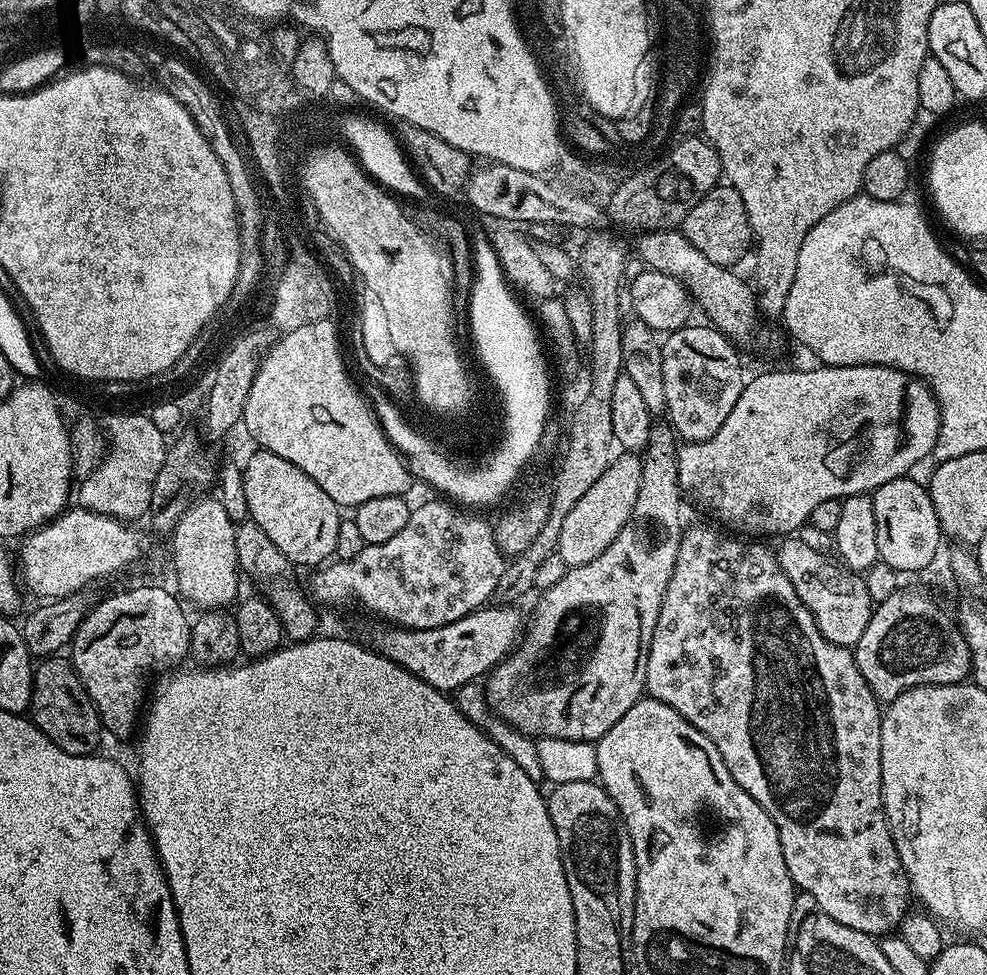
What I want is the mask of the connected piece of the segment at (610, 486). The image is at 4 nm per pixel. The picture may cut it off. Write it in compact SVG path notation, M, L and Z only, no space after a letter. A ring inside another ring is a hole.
M621 451L613 455L610 466L574 506L570 506L570 514L562 522L562 534L556 539L556 552L565 560L568 568L577 568L583 564L594 562L602 550L618 538L622 526L630 518L634 510L634 502L638 502L638 494L642 486L643 459L637 453Z

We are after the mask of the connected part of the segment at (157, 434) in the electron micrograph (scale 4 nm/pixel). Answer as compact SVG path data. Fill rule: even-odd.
M123 414L122 417L112 419L108 423L108 444L109 450L104 457L100 466L96 467L82 481L82 486L77 489L79 505L91 512L100 513L106 517L114 517L116 520L125 522L136 522L136 519L142 517L151 509L153 482L157 477L158 470L165 460L165 454L168 449L168 442L165 433L158 430L158 426L154 424L148 417L139 417L133 414Z

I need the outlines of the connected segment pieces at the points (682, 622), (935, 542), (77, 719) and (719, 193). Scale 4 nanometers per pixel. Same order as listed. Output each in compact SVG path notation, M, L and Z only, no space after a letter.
M692 528L692 529L690 529L690 530L689 530L689 532L688 532L688 529L687 529L687 531L685 531L685 532L684 532L684 533L683 533L683 535L681 535L681 538L680 538L680 553L679 553L679 554L678 554L678 556L677 556L677 558L676 558L676 565L675 565L675 566L674 566L674 570L673 570L673 571L672 571L672 577L671 577L671 578L669 578L669 580L668 580L668 585L667 585L667 586L666 586L666 594L665 594L665 595L664 595L664 601L663 601L663 602L662 602L662 606L661 606L661 607L660 607L660 613L659 613L659 614L658 614L658 622L657 622L657 623L656 623L656 625L655 625L655 626L654 626L654 634L653 634L653 635L652 635L652 641L651 641L651 642L650 642L650 646L649 646L649 647L648 647L648 657L647 657L647 658L646 658L646 682L645 682L645 683L644 683L644 686L645 686L645 689L646 689L646 692L647 692L647 695L648 695L648 696L649 696L649 697L651 697L651 699L653 699L653 700L660 700L660 701L661 701L661 702L663 702L663 704L665 704L665 705L666 705L666 706L670 706L670 707L671 707L671 708L672 708L672 709L674 709L674 710L675 710L675 712L677 712L677 713L678 713L678 714L682 714L682 718L686 718L686 722L690 722L690 723L691 723L691 724L693 724L693 725L694 725L694 727L695 727L695 728L697 728L697 729L698 729L698 730L702 730L702 734L706 734L706 738L710 738L710 742L714 742L714 746L718 746L718 754L722 754L722 762L726 762L726 770L730 770L730 774L731 774L731 775L732 775L732 777L733 777L733 778L734 778L734 782L738 782L738 786L742 786L742 790L746 790L746 794L750 794L750 798L754 798L754 802L758 802L758 806L762 806L762 810L766 810L766 814L770 814L770 818L771 818L771 819L772 819L772 821L773 821L773 822L774 822L774 826L778 826L778 838L779 838L779 839L780 839L780 841L781 841L781 842L782 842L782 854L783 854L783 855L784 855L784 857L785 857L785 858L786 858L786 870L787 870L787 871L788 871L788 873L789 873L789 874L790 874L790 878L791 878L791 879L792 879L792 883L793 883L793 884L795 884L795 885L796 885L796 887L797 887L797 889L799 889L799 891L801 891L801 892L808 892L808 893L809 893L809 894L811 894L811 896L813 896L813 897L814 897L814 902L815 902L815 903L816 903L816 907L817 907L817 909L819 909L819 911L822 911L822 912L825 912L825 913L826 913L826 914L827 914L827 916L829 916L829 917L830 917L830 918L834 918L834 922L842 922L842 926L850 926L850 927L851 927L851 928L853 928L853 929L854 929L854 930L858 930L858 931L859 931L859 932L861 932L861 933L862 933L862 934L866 934L866 935L867 935L867 936L875 936L875 937L877 937L877 938L879 938L879 937L881 937L881 936L883 936L883 935L885 935L885 934L892 934L892 933L895 933L895 932L896 932L896 931L897 931L897 929L899 929L899 926L900 926L900 921L901 921L901 920L903 920L903 919L904 919L904 917L905 917L905 916L907 916L907 915L908 915L908 913L909 913L909 911L910 911L910 905L908 905L908 896L909 896L909 900L910 900L910 885L909 885L909 882L908 882L908 875L906 875L906 873L904 873L904 867L903 867L903 866L902 866L902 862L901 862L901 861L900 861L900 859L899 859L899 858L898 858L898 850L897 850L897 849L896 849L896 847L895 847L895 846L894 846L894 838L893 838L893 837L892 837L892 835L891 835L891 834L890 834L890 830L889 830L889 829L888 829L888 822L887 822L887 820L885 820L885 818L884 818L884 799L883 799L883 798L882 798L882 750L881 750L881 749L880 749L880 718L881 718L881 715L882 715L882 704L881 704L881 701L879 701L879 700L877 700L877 699L876 699L876 695L874 695L874 694L873 694L873 692L872 692L872 691L871 691L871 690L870 690L870 686L869 686L869 685L868 685L868 683L867 683L867 682L866 682L866 678L862 678L862 670L858 670L858 666L857 666L857 665L856 665L856 657L855 657L855 655L853 655L853 653L852 653L852 652L851 652L851 651L849 651L849 649L847 649L847 648L843 648L843 647L842 647L842 646L838 646L838 645L837 645L837 644L835 644L835 643L834 643L834 642L830 642L830 641L829 641L829 640L827 640L827 639L826 639L826 638L822 638L822 634L821 634L821 633L820 633L820 631L819 631L819 630L818 630L818 626L817 626L817 625L816 625L816 623L815 623L815 622L814 622L814 618L813 618L813 617L812 617L812 615L811 615L811 614L810 614L810 610L806 610L806 606L805 606L805 605L804 605L804 603L803 603L803 602L802 602L802 598L798 598L798 592L797 592L797 591L796 591L796 590L794 590L794 586L790 586L790 578L786 578L786 574L785 574L785 573L784 573L784 571L783 571L783 570L782 570L782 566L781 566L781 565L780 565L780 563L779 563L779 562L777 562L777 561L776 561L776 553L775 553L775 551L773 551L773 549L772 549L772 548L771 548L771 547L770 547L770 548L769 548L769 549L768 549L768 548L767 548L767 546L766 546L766 545L764 545L764 544L767 544L767 543L764 543L764 542L749 542L749 541L748 541L748 540L747 540L747 539L744 539L744 538L737 538L737 537L736 537L736 536L735 536L735 535L732 535L732 534L728 534L728 535L730 535L730 536L719 536L719 534L718 534L718 533L716 533L716 532L715 532L715 530L714 530L714 529L712 529L712 528Z
M899 476L871 493L874 502L874 523L878 533L879 561L896 573L920 572L932 564L940 548L942 533L940 519L930 502L930 494L923 483L908 476Z
M57 654L44 659L35 665L32 673L32 702L30 719L42 734L46 734L66 754L91 756L97 751L102 737L100 715L82 682L71 659Z
M715 186L706 193L686 214L682 223L682 231L684 237L690 242L690 246L702 250L702 254L710 258L710 262L725 266L736 266L736 263L747 252L749 255L754 244L746 206L738 190L734 190L731 186Z

